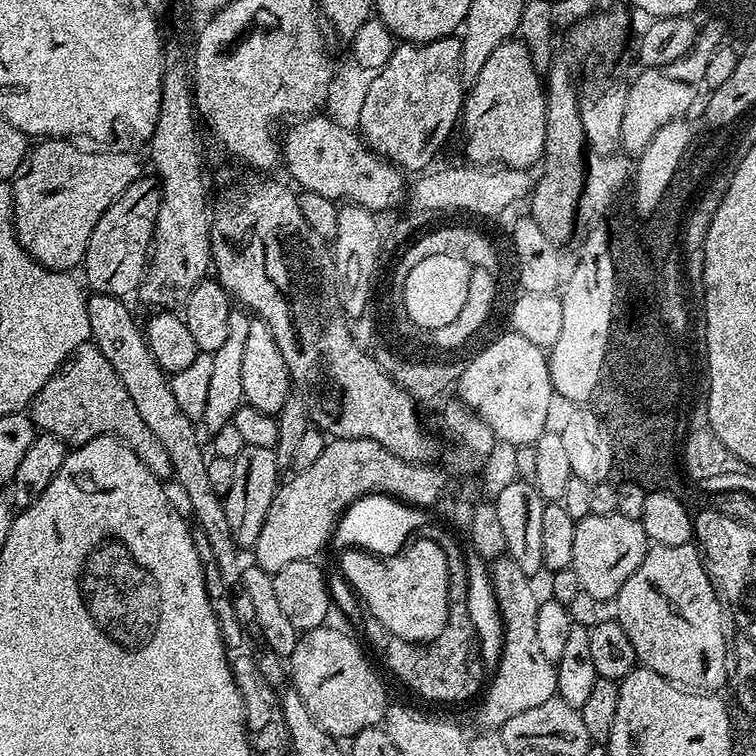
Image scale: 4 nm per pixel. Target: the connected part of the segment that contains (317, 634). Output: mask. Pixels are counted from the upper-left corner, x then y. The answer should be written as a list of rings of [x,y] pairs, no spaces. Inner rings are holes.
[[[321,626],[311,628],[310,631],[303,633],[300,641],[294,646],[294,654],[290,657],[292,664],[292,676],[290,672],[291,687],[306,702],[306,710],[310,710],[310,718],[326,730],[326,734],[337,738],[351,738],[362,730],[375,728],[383,721],[384,713],[388,710],[390,697],[384,689],[384,684],[380,681],[378,673],[372,669],[370,661],[364,657],[362,649],[356,645],[356,640],[352,636],[347,636],[340,628],[328,628]]]

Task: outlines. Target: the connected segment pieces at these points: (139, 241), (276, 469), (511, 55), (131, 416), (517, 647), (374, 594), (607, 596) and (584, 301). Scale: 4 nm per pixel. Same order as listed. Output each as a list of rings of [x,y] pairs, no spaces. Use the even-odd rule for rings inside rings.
[[[141,175],[98,218],[94,234],[90,234],[90,246],[84,255],[83,279],[93,293],[128,298],[139,289],[148,271],[148,262],[156,235],[156,215],[160,209],[160,180],[151,175]]]
[[[245,446],[236,455],[234,483],[230,486],[230,494],[223,497],[223,502],[230,533],[241,549],[251,549],[258,542],[258,534],[262,534],[262,522],[266,522],[270,502],[274,502],[274,494],[281,483],[280,476],[282,469],[278,466],[275,448]]]
[[[513,38],[510,40],[504,41],[503,44],[498,46],[498,50],[494,50],[494,54],[490,54],[490,58],[486,58],[486,66],[482,66],[482,74],[478,74],[478,78],[471,84],[471,86],[467,89],[466,95],[464,97],[464,107],[462,109],[462,132],[464,128],[464,152],[469,156],[471,163],[476,166],[503,166],[505,168],[523,168],[525,170],[531,169],[531,164],[534,165],[541,159],[541,156],[544,152],[544,143],[546,142],[546,110],[547,110],[547,102],[545,100],[545,85],[542,83],[541,73],[534,66],[534,62],[530,58],[530,50],[524,45],[523,40],[519,38]]]
[[[94,343],[79,344],[68,359],[61,363],[60,369],[45,379],[42,390],[31,402],[30,415],[37,429],[43,430],[47,435],[56,436],[68,446],[79,446],[99,436],[114,436],[127,448],[134,450],[134,454],[138,454],[150,474],[157,476],[161,482],[172,476],[170,454],[166,454],[162,442],[158,442],[150,426],[146,426],[142,414],[138,414],[138,406],[134,406],[130,394],[126,394],[126,386],[122,386],[122,378],[114,370],[114,366],[110,366],[106,354],[102,354],[102,350],[98,350]]]
[[[505,554],[499,560],[491,561],[490,571],[494,594],[497,596],[498,610],[504,623],[504,648],[501,650],[500,664],[494,669],[496,677],[487,685],[484,696],[484,709],[480,712],[483,727],[488,730],[499,729],[506,718],[522,714],[533,706],[542,706],[542,702],[556,696],[556,666],[542,654],[538,642],[537,619],[541,597],[536,596],[533,577],[526,574]]]
[[[427,538],[413,539],[395,555],[381,558],[363,550],[348,550],[340,560],[339,571],[355,589],[363,607],[397,640],[433,640],[448,621],[448,571],[442,546]]]
[[[589,515],[576,521],[574,530],[574,558],[572,567],[578,574],[580,587],[586,594],[594,594],[594,598],[615,601],[618,590],[638,566],[642,566],[642,558],[648,553],[650,541],[644,533],[639,520],[615,516]]]
[[[598,227],[589,229],[591,231],[580,248],[576,265],[573,268],[571,265],[570,275],[563,281],[559,293],[562,330],[558,333],[558,342],[554,342],[547,353],[552,391],[559,399],[560,396],[564,400],[588,400],[591,396],[593,399],[606,371],[610,347],[608,339],[612,336],[612,323],[614,326],[612,276],[618,271],[618,260],[611,238]]]

